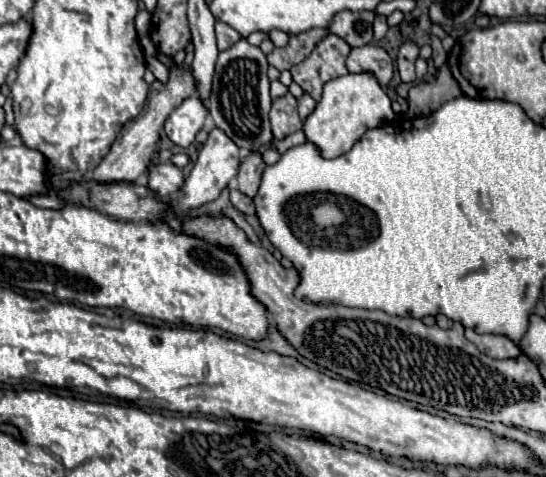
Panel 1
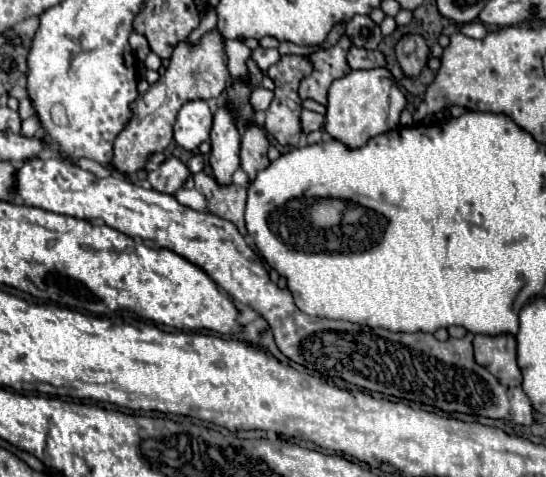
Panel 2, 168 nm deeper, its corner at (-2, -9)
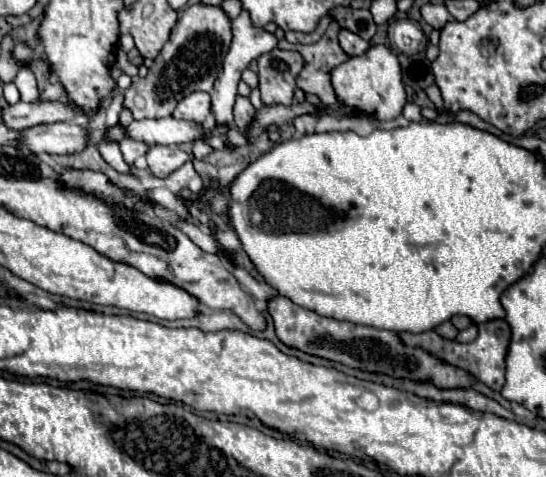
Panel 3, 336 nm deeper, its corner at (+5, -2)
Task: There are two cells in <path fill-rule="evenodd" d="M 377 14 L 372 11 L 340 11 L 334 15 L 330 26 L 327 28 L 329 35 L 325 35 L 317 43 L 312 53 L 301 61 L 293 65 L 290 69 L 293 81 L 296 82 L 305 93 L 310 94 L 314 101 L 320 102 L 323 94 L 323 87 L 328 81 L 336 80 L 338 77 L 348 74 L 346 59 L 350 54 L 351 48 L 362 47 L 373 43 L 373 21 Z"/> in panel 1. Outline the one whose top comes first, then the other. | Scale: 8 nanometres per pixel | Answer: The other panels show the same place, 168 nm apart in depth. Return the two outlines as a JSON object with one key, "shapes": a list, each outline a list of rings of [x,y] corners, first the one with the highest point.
{"shapes":[[[[340,11],[334,15],[328,34],[337,35],[351,48],[373,43],[373,21],[377,14],[372,11]]],[[[325,35],[304,61],[290,69],[293,81],[314,101],[320,102],[324,85],[348,74],[346,59],[350,50],[350,45],[341,37]]]]}

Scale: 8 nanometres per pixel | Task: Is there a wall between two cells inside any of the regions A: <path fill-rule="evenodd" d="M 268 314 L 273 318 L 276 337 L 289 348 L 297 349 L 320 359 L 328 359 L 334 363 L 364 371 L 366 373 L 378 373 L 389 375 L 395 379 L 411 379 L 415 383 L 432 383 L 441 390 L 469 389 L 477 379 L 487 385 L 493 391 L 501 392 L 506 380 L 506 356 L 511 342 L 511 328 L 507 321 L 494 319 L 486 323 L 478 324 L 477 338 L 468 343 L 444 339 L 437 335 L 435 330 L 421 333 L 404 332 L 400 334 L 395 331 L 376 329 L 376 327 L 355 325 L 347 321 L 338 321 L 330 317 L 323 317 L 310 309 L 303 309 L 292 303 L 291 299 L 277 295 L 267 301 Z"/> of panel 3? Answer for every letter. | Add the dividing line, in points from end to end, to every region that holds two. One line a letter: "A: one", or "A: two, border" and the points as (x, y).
A: two, border (400, 334), (400, 338), (406, 344), (422, 346), (436, 356), (467, 370), (476, 378)

